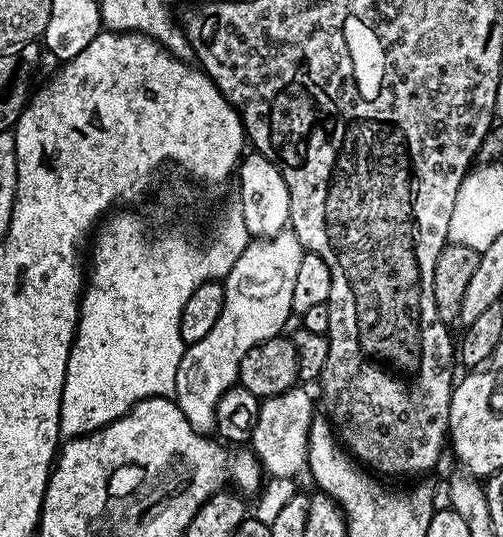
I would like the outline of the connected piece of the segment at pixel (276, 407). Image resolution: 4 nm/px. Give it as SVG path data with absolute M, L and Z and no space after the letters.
M297 386L277 396L261 399L258 422L252 431L250 448L260 461L261 469L280 480L303 473L308 462L308 436L314 409L312 396L303 387Z

